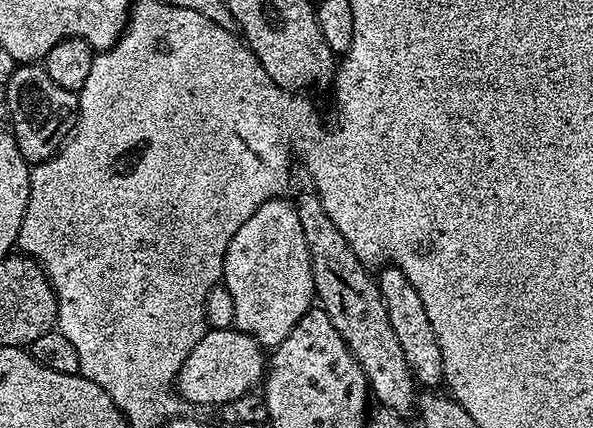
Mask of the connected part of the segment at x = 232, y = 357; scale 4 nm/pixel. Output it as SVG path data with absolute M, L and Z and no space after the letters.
M206 328L205 334L191 347L191 355L183 359L183 367L175 382L175 392L182 402L193 405L229 405L245 397L262 384L267 372L267 353L251 335L235 328Z

